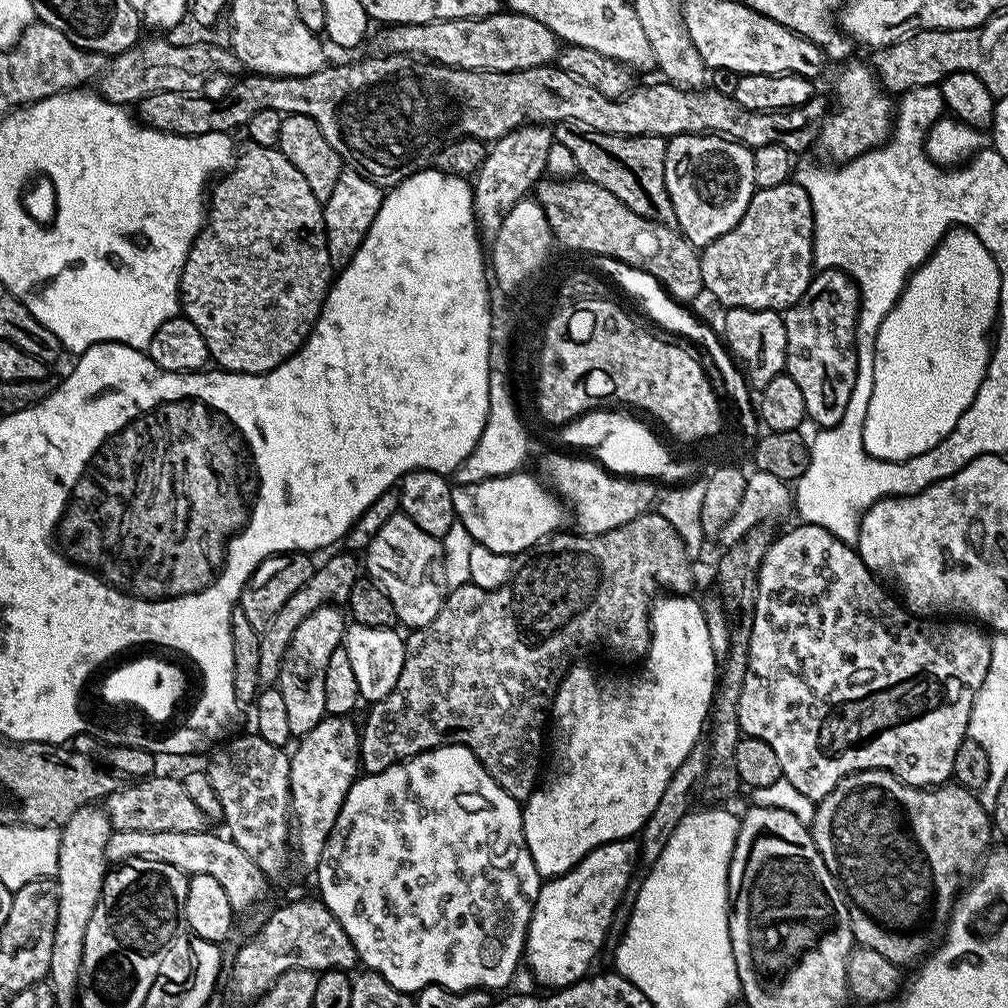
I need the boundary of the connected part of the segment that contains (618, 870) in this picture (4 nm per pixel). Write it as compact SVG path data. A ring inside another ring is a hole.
M635 839L615 840L598 846L560 877L543 881L538 898L532 908L525 940L524 960L535 978L549 988L559 990L583 979L590 971L600 948L603 946L620 900L630 884L636 864L639 865L640 845Z

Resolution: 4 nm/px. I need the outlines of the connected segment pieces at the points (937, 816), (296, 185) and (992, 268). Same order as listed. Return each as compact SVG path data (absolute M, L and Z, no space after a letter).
M872 768L869 772L852 772L846 778L842 778L838 782L838 786L834 786L834 790L830 790L830 794L826 794L826 798L816 804L816 813L810 831L818 846L818 854L822 854L830 874L836 878L837 884L840 885L840 891L844 893L844 899L848 902L848 913L852 919L852 938L859 947L876 950L894 965L912 964L911 966L916 966L939 945L948 927L948 919L952 917L952 907L956 904L956 897L960 895L965 885L977 875L978 869L989 851L988 843L991 842L992 836L994 840L992 817L986 804L984 808L980 798L977 793L966 790L961 784L955 782L941 784L935 788L915 788L904 784L890 772Z
M257 144L248 146L244 153L239 153L234 167L227 174L221 175L211 185L210 199L206 204L206 223L196 235L190 254L184 263L180 275L180 307L182 315L194 326L198 326L198 334L206 338L208 355L216 360L221 369L226 372L241 372L242 374L262 374L274 370L286 358L293 356L303 346L305 338L312 332L324 299L328 297L328 289L334 279L334 269L330 262L330 254L326 250L326 234L324 233L324 209L322 201L310 194L310 186L306 178L280 153L279 148L263 148Z
M959 226L953 228L940 239L939 246L928 255L927 262L909 276L898 302L892 307L890 314L886 314L886 318L878 330L876 357L874 358L874 390L870 394L870 406L866 410L864 429L862 430L862 442L868 455L879 460L895 460L897 462L909 460L934 446L938 446L938 442L942 442L942 438L946 438L950 434L950 430L954 430L958 418L962 418L962 414L974 402L974 398L978 394L978 386L982 386L982 378L989 368L988 359L992 357L994 329L998 324L999 311L1000 271L998 270L998 262L994 262L990 250L986 250L984 243L970 229Z

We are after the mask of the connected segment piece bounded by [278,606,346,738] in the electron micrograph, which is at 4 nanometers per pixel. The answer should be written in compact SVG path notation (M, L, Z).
M336 606L314 610L314 614L310 614L310 618L306 618L306 622L298 626L298 630L294 630L294 638L290 638L290 646L280 667L278 687L283 701L286 702L287 721L293 737L305 736L310 730L314 730L314 726L318 726L318 722L326 715L326 665L330 662L330 654L334 654L334 650L343 645L346 631L346 616L340 611L341 609Z

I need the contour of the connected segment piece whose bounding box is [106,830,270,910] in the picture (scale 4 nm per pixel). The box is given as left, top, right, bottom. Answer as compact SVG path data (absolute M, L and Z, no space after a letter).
M146 830L113 831L108 838L106 855L109 861L119 862L130 858L150 858L158 862L170 862L170 866L178 866L186 874L210 874L218 878L222 890L226 890L226 898L230 898L230 906L234 910L252 908L263 898L269 877L242 850L242 846L235 844L227 835L215 836L211 830L203 832L147 832Z

